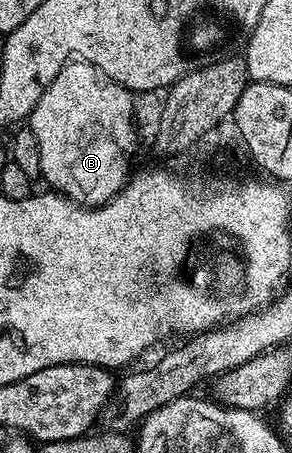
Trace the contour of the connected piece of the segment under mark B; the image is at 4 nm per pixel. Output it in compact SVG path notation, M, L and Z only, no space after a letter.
M70 61L66 63L65 68L59 73L59 77L55 77L55 81L51 81L51 85L43 93L43 97L39 97L39 105L35 105L33 114L27 120L28 130L33 131L39 141L41 174L44 182L49 182L48 186L56 191L58 195L65 195L68 199L73 199L80 203L82 207L97 207L101 203L107 203L110 199L114 199L130 178L129 162L132 161L133 154L136 153L137 149L139 150L137 129L134 126L133 102L134 96L127 88L122 83L116 83L110 75L105 75L101 72L94 63L84 61Z

